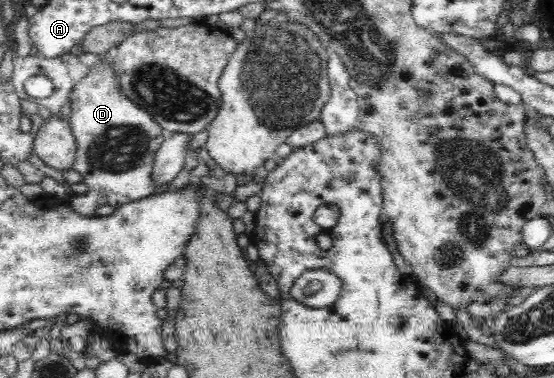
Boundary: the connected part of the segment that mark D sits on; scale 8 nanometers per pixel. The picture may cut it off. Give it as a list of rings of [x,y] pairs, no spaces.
[[[104,53],[99,54],[98,58],[99,65],[88,67],[83,77],[67,90],[67,104],[71,110],[69,127],[77,144],[73,169],[83,175],[82,182],[87,185],[85,195],[71,195],[67,200],[70,208],[83,217],[95,217],[95,211],[103,205],[118,208],[155,194],[158,185],[151,176],[155,154],[166,140],[163,136],[163,128],[153,120],[153,117],[121,92],[117,72],[114,71],[115,57]]]

